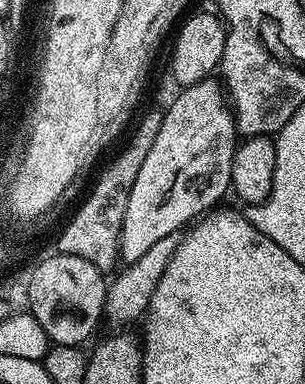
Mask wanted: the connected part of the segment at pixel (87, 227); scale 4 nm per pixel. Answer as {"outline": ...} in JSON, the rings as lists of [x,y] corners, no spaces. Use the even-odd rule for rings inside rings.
{"outline":[[[158,109],[152,110],[136,126],[136,131],[128,138],[124,151],[100,174],[100,183],[88,194],[88,199],[72,214],[72,219],[64,226],[64,231],[57,240],[55,249],[61,254],[82,256],[82,260],[90,260],[102,272],[108,272],[112,265],[117,265],[120,256],[120,233],[122,222],[126,216],[126,203],[130,200],[130,188],[134,188],[134,180],[146,161],[146,155],[154,144],[164,119]]]}

